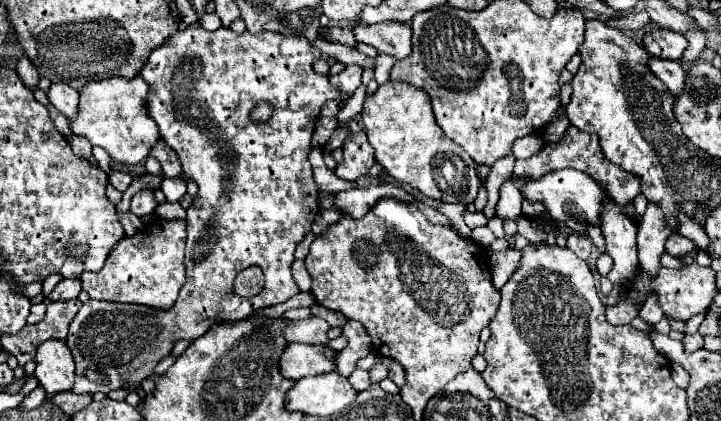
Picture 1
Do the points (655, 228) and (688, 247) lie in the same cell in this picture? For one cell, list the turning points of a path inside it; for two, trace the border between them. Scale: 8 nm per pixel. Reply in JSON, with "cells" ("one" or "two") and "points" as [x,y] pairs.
{"cells":"two","points":[[666,252],[664,248],[665,243],[667,242],[669,235],[671,235],[671,233],[674,233],[675,231]]}

